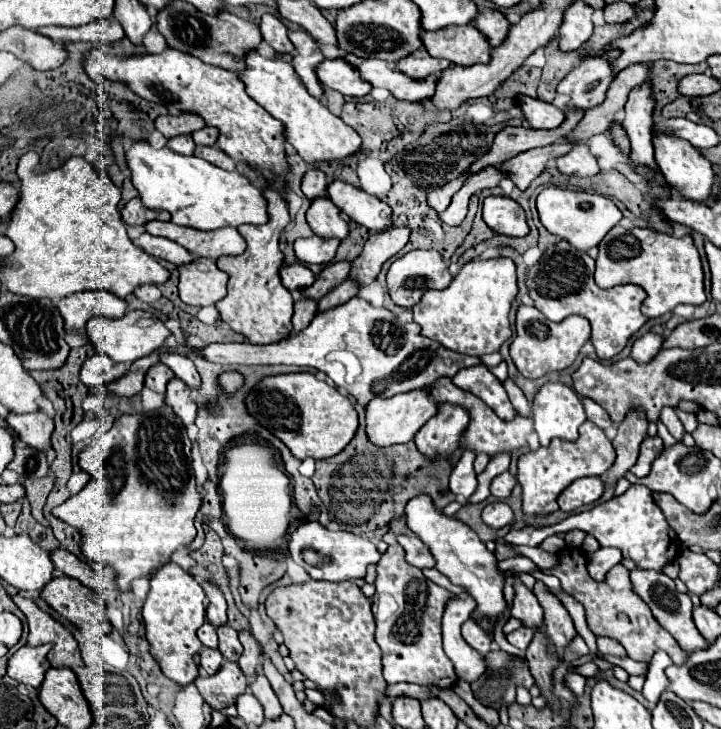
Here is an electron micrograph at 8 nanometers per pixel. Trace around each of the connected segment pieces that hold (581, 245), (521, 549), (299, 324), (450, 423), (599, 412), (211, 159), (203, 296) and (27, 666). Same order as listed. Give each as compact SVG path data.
M548 187L536 197L536 207L540 215L540 223L552 233L566 239L572 247L580 251L588 251L596 247L604 235L622 219L622 211L612 203L612 199L586 193L586 191L568 191L560 187Z
M503 538L498 539L497 542L530 558L540 569L552 569L552 565L558 565L556 555L554 555L554 553L548 553L548 551L544 551L544 549L540 549L540 547L508 546L504 543Z
M296 297L294 301L294 317L292 317L292 323L294 323L294 331L302 331L306 325L310 325L312 317L316 315L318 311L318 303L314 299L308 299L308 297Z
M436 403L438 413L414 437L416 449L430 461L438 457L452 457L460 447L462 433L468 427L470 415L460 405Z
M584 399L584 409L586 409L586 415L590 421L594 421L600 429L606 429L608 427L608 413L596 403L596 401L590 401L590 399Z
M196 147L194 149L194 155L200 157L200 159L206 159L208 163L220 167L220 169L226 169L226 171L234 171L236 169L236 163L232 157L228 157L222 149L218 147Z
M198 259L180 271L180 299L186 305L216 305L226 297L226 273L222 273L212 259Z
M38 645L20 647L8 661L8 675L16 679L18 683L40 687L44 681L46 671L50 669L50 661L46 659L50 651L50 645Z

